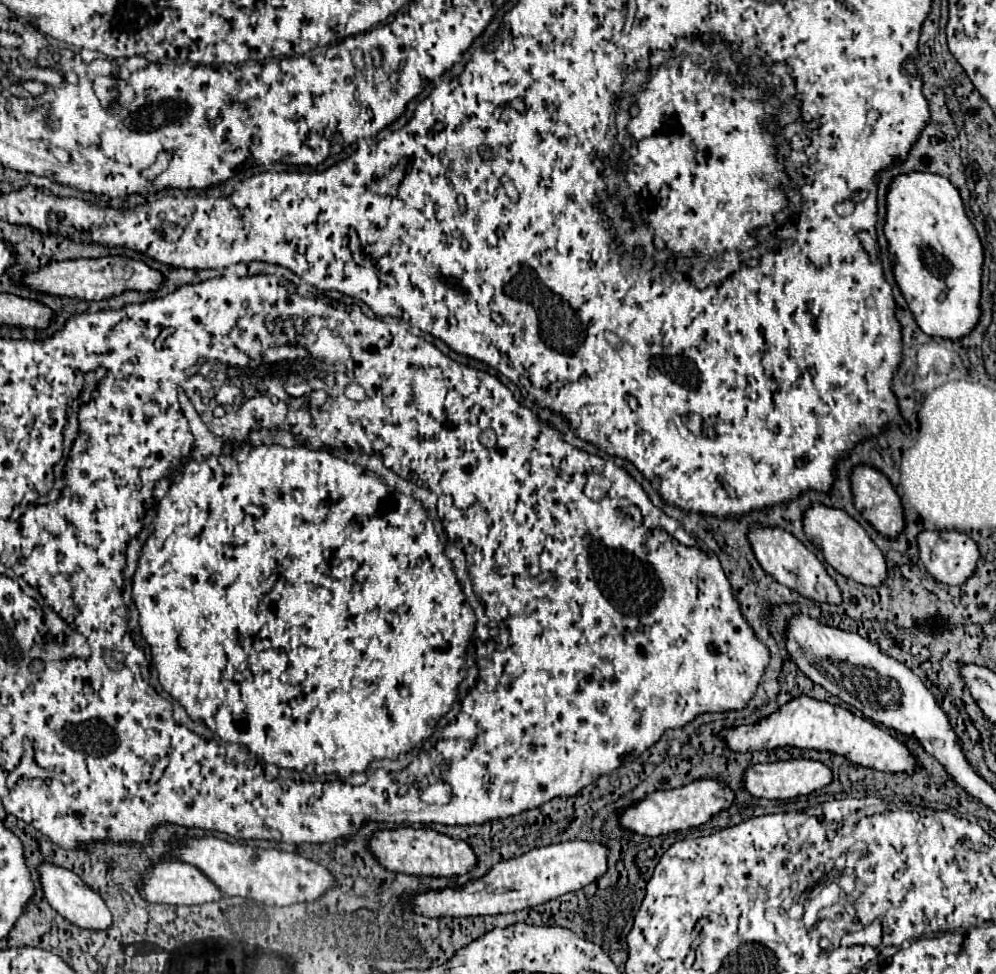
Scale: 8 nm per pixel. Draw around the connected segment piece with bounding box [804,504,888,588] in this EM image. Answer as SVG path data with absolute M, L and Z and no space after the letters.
M814 504L804 514L804 532L806 532L806 538L824 554L824 560L838 574L842 574L862 586L880 588L886 584L888 568L886 568L886 558L884 558L882 550L872 542L872 538L866 534L866 530L856 520L852 520L844 510Z

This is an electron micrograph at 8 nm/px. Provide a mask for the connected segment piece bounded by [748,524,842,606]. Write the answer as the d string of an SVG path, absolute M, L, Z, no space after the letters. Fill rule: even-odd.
M752 524L750 528L750 544L756 554L756 560L760 566L782 586L788 586L798 596L824 602L824 604L842 604L842 592L838 592L838 586L828 576L824 564L816 558L814 552L810 552L800 540L796 540L790 532L780 528L760 528L758 524Z

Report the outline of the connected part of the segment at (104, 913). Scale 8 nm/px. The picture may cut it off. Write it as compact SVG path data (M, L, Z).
M42 864L38 870L40 870L40 882L42 882L44 896L46 896L48 904L60 916L64 916L74 926L78 926L82 930L90 930L90 932L100 932L100 930L110 928L112 912L108 910L108 906L104 904L100 894L90 890L90 886L86 886L74 872L64 870L60 866L54 866L54 864Z

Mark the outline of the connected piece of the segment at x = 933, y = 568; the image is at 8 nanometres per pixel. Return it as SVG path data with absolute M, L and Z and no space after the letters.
M920 532L918 534L918 546L920 546L920 560L924 562L926 570L942 584L948 586L962 586L966 580L974 574L976 562L980 560L980 550L976 542L962 532Z

